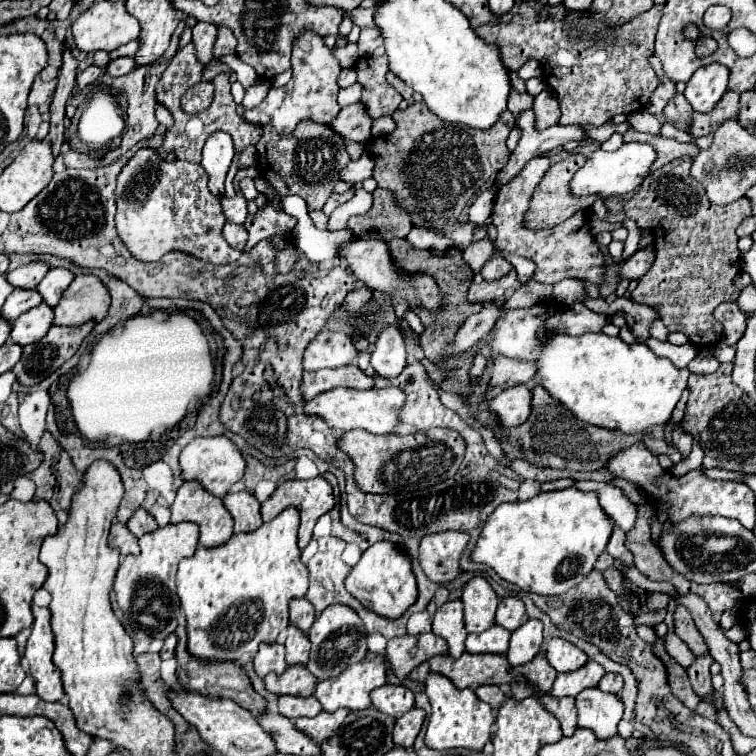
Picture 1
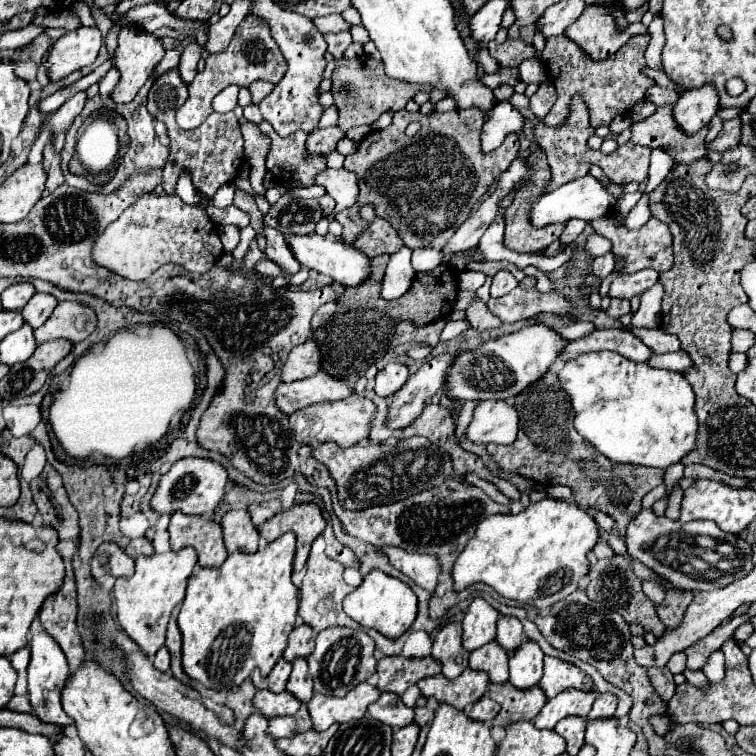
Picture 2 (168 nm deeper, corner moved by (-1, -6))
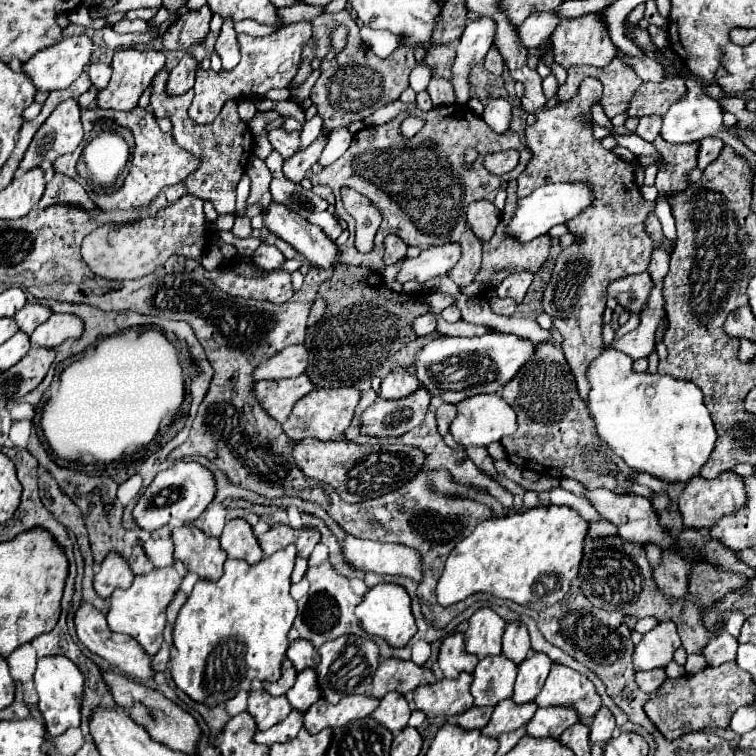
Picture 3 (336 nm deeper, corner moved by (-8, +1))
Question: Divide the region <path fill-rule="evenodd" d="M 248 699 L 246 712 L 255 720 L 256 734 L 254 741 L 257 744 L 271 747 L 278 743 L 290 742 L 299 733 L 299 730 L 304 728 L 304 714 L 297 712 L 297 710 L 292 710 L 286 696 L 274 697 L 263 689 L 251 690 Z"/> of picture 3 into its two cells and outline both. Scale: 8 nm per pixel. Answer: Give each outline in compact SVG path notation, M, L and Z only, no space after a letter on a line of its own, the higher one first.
M264 689L251 690L248 699L246 712L255 720L256 731L268 730L292 712L286 696L274 697Z
M292 710L289 716L273 724L271 728L263 731L256 731L254 741L257 744L267 745L269 747L284 742L290 742L293 737L299 733L299 730L303 727L303 716L302 712L297 712L297 710Z

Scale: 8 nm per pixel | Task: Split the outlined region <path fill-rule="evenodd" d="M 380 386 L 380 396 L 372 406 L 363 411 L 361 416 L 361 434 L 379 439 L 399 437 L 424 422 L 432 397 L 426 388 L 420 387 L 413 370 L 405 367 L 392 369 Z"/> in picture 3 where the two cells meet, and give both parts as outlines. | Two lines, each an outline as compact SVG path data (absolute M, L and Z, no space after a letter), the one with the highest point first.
M403 367L392 369L380 385L380 396L384 400L401 400L418 391L420 384L413 370Z
M423 387L401 400L384 400L378 396L376 402L363 411L360 432L379 439L399 437L424 422L431 398Z

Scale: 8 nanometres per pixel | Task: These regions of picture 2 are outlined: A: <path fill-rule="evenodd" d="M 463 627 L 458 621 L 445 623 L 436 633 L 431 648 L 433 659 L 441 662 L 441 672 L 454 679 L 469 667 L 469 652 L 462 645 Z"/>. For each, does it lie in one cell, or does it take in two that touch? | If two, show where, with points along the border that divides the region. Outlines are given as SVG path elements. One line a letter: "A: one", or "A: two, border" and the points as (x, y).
A: one

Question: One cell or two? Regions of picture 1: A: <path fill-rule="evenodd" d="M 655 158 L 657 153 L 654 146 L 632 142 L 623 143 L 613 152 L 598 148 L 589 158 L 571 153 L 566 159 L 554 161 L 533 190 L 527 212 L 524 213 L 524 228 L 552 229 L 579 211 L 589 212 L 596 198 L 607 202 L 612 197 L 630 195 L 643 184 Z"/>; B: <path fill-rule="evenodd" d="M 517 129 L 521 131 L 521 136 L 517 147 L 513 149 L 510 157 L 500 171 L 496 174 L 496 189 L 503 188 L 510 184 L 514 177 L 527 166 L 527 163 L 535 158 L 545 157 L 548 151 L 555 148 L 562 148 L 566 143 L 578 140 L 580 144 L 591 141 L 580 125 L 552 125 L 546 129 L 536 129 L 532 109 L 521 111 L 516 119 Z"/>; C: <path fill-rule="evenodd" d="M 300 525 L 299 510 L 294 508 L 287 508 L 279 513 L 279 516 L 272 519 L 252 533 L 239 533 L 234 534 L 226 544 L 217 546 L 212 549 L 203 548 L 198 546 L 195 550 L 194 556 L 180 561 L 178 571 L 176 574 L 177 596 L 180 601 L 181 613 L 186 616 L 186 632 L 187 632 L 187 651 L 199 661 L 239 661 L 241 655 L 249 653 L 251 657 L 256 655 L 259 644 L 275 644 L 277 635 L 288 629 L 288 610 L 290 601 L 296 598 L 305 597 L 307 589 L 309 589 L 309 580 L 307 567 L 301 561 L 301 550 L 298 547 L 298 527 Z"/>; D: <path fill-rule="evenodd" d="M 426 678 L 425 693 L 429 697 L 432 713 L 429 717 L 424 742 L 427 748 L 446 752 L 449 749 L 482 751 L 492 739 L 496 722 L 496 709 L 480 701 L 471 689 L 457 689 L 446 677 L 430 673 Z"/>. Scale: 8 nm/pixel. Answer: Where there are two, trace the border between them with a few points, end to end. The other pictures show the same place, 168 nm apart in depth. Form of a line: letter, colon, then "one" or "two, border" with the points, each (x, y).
A: two, border (587, 158), (570, 178), (567, 191), (577, 197), (587, 195), (594, 195), (596, 197)
B: one
C: one
D: one

